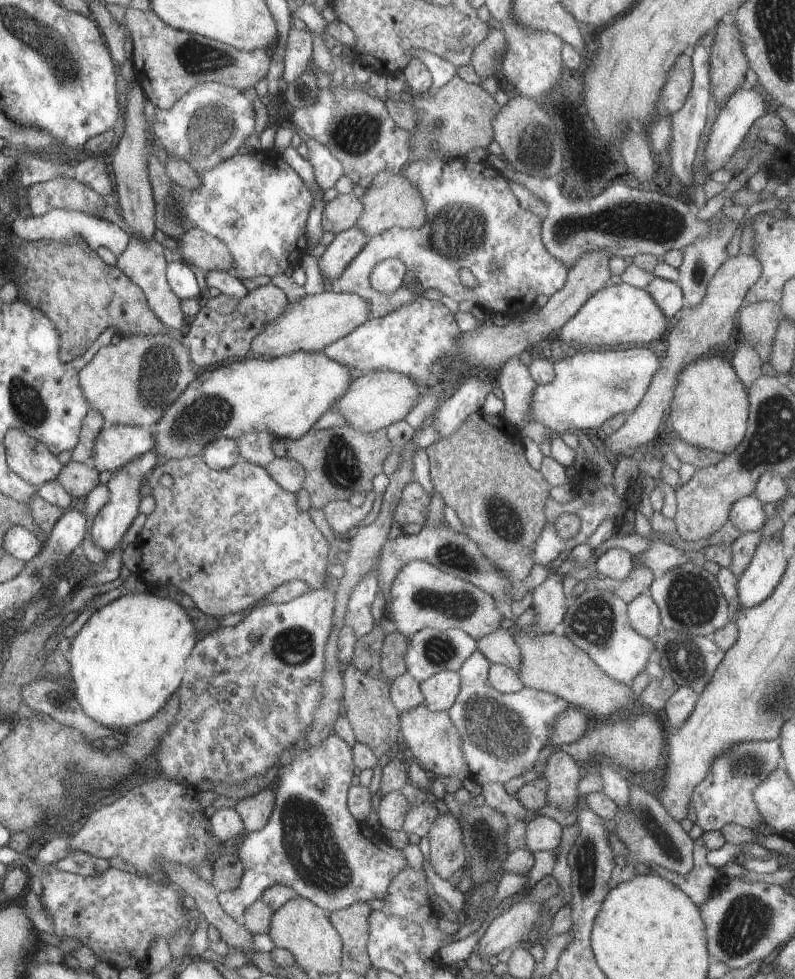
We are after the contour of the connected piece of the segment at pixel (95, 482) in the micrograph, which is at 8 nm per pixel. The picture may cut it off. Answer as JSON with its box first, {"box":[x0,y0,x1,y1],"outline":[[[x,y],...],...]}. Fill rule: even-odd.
{"box":[56,461,100,504],"outline":[[[70,461],[56,480],[58,484],[62,485],[62,488],[66,489],[66,492],[72,494],[76,504],[78,504],[100,484],[98,476],[99,472],[85,462]]]}

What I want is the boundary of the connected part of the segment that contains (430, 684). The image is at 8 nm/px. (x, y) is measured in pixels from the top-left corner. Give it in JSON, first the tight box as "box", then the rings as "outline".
{"box":[419,671,461,711],"outline":[[[440,671],[419,683],[426,708],[447,711],[457,702],[461,690],[461,676],[454,671]]]}

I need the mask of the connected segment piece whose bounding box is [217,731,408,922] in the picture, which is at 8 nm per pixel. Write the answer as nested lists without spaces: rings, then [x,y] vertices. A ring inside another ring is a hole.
[[[333,731],[319,747],[306,745],[300,746],[298,749],[290,749],[286,754],[285,761],[278,765],[278,768],[278,778],[272,787],[275,790],[275,807],[270,815],[268,824],[262,830],[246,833],[243,844],[239,846],[237,851],[239,859],[245,866],[240,886],[233,891],[219,893],[217,896],[218,902],[224,909],[224,912],[229,914],[235,921],[241,922],[242,916],[246,910],[248,910],[249,904],[260,899],[262,894],[271,886],[274,886],[274,884],[283,884],[290,887],[298,896],[306,897],[308,900],[313,901],[314,904],[317,904],[319,907],[322,906],[322,908],[325,908],[329,912],[341,911],[342,909],[352,907],[353,904],[366,903],[368,900],[376,900],[376,898],[383,899],[388,895],[391,884],[394,884],[394,878],[407,866],[407,858],[402,850],[386,844],[386,842],[384,842],[386,838],[379,830],[373,829],[372,826],[368,828],[368,826],[364,826],[364,823],[360,824],[360,822],[350,814],[347,805],[347,792],[350,786],[352,786],[352,778],[354,778],[354,760],[352,760],[352,750],[350,750],[350,746],[348,746],[344,740],[340,740]]]

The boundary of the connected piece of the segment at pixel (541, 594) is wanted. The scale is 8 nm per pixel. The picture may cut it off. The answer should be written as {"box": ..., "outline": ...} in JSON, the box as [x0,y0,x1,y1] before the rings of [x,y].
{"box":[528,569,568,633],"outline":[[[555,569],[549,570],[547,578],[532,592],[532,608],[538,620],[535,626],[528,628],[533,633],[552,633],[568,611],[564,579]]]}

